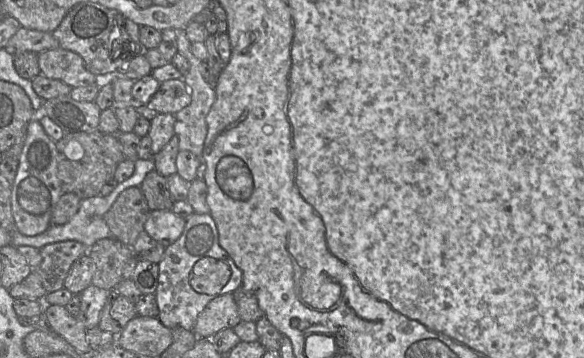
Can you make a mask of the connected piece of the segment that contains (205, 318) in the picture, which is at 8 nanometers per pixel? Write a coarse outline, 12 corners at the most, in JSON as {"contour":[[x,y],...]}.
{"contour":[[233,293],[216,296],[199,314],[198,338],[211,339],[241,321]]}

